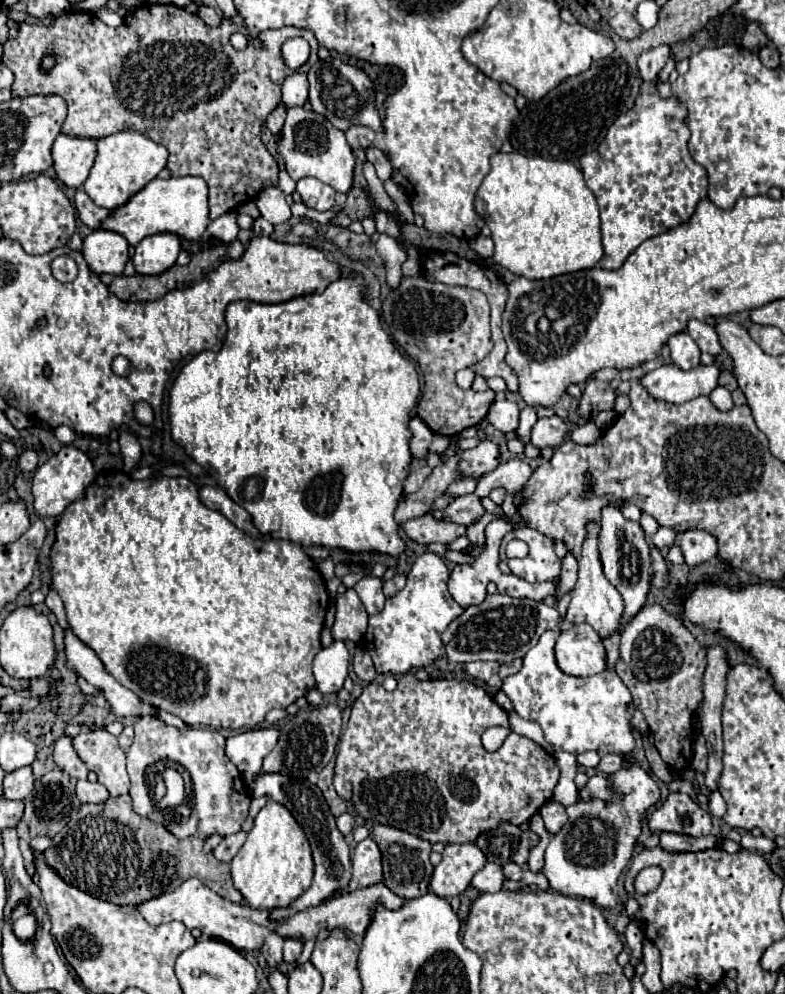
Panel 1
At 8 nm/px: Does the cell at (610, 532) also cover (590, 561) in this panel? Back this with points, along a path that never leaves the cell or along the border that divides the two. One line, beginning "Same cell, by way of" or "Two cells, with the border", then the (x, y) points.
Two cells, with the border (600, 525), (598, 552), (606, 578), (612, 586), (616, 587), (619, 595), (622, 595), (624, 603), (622, 622), (624, 626)

